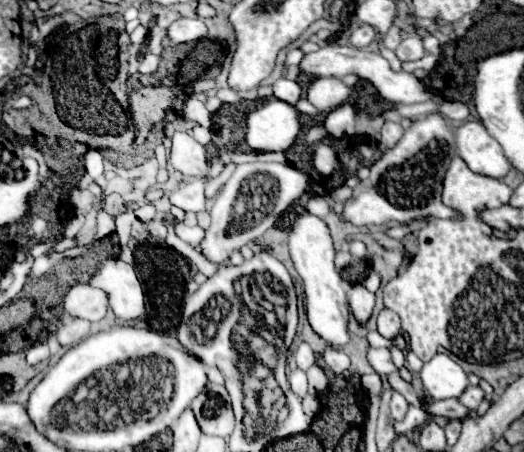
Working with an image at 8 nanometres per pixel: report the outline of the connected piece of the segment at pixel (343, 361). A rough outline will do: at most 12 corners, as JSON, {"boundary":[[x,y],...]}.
{"boundary":[[328,346],[322,356],[332,372],[344,372],[350,366],[342,350]]}

